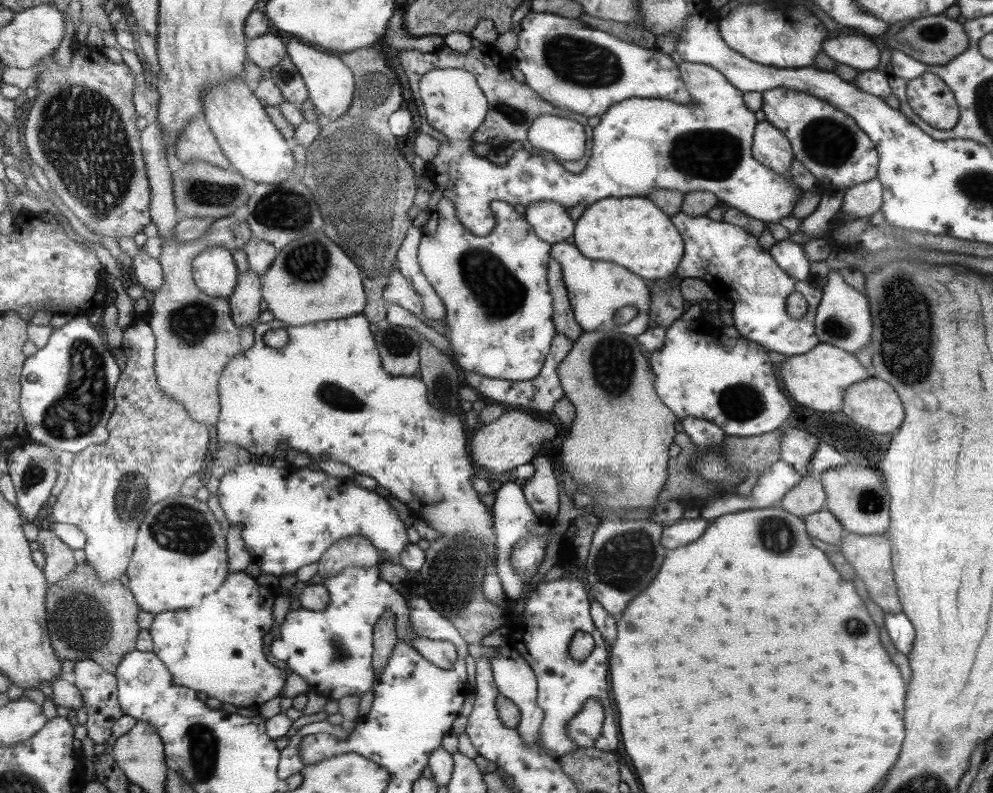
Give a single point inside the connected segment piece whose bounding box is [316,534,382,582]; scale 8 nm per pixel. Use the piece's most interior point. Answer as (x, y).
(353, 551)

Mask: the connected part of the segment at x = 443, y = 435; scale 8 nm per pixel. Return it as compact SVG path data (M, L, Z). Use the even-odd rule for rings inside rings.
M358 314L353 317L341 318L338 320L311 322L302 326L288 326L282 321L273 319L269 322L256 323L256 342L253 349L246 352L238 353L225 367L224 373L221 375L220 381L220 396L221 396L221 413L220 420L216 424L218 446L224 445L240 445L246 451L254 456L257 461L260 456L272 456L272 459L282 459L286 456L289 449L306 452L312 458L320 458L320 456L330 456L332 460L337 460L348 464L355 473L366 474L376 480L378 486L383 486L388 489L390 494L398 500L402 501L407 507L415 513L417 518L420 518L426 523L430 523L430 527L440 531L438 537L452 537L460 535L460 533L472 533L474 537L478 537L486 549L486 553L492 557L492 562L486 564L486 576L484 591L485 597L490 602L498 603L510 615L512 611L512 601L505 594L504 584L498 571L498 546L497 546L497 530L494 527L494 516L491 508L484 505L478 497L478 492L473 486L476 474L476 468L473 465L472 457L466 453L466 434L464 434L465 426L462 425L462 420L457 415L442 413L440 410L434 409L434 406L428 401L426 393L426 385L417 376L414 377L397 377L389 374L385 370L381 355L377 350L376 338L370 331L370 322L365 315ZM282 327L286 329L290 337L287 346L282 349L270 348L263 342L263 337L268 330Z

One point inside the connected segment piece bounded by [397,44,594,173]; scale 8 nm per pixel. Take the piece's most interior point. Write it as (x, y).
(513, 107)

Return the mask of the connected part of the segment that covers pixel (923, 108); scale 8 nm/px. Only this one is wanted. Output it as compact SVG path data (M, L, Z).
M923 72L922 76L907 81L906 99L911 113L932 128L951 130L958 124L958 102L954 102L951 88L933 72Z

